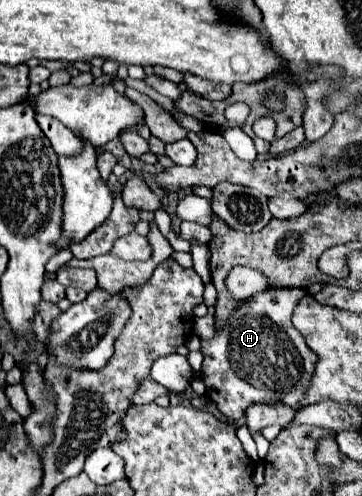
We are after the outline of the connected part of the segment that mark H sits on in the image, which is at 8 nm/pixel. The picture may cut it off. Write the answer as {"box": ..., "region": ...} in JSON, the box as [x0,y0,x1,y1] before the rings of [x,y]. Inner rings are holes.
{"box":[201,289,319,421],"region":[[[269,289],[261,291],[253,297],[253,303],[239,307],[225,329],[215,335],[211,341],[201,341],[203,351],[203,367],[201,367],[201,379],[207,387],[207,399],[231,421],[239,421],[245,415],[245,409],[253,403],[267,403],[267,405],[289,405],[293,411],[301,409],[301,399],[305,397],[311,377],[315,371],[315,365],[319,361],[317,353],[309,349],[301,333],[293,327],[293,311],[299,305],[299,301],[307,295],[305,289]]]}

